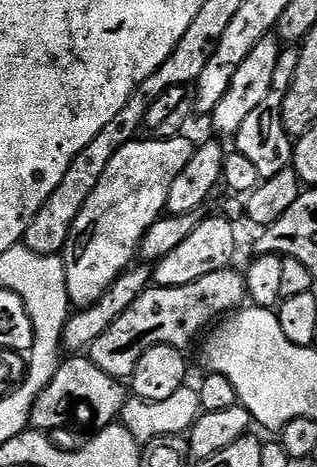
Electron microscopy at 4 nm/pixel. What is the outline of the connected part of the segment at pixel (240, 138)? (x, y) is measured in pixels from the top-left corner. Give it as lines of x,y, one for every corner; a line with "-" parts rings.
289,46
284,49
279,58
279,66
275,66
275,78
273,79
273,89
267,98
255,110
251,110
251,115
243,126
239,126
235,137
235,148
243,154
243,158
248,158
255,170
259,170
262,181
275,178
284,168
290,167
293,162
294,141
286,132
280,113
285,96
289,93
291,82
295,78
295,66
299,66
299,51
296,47

